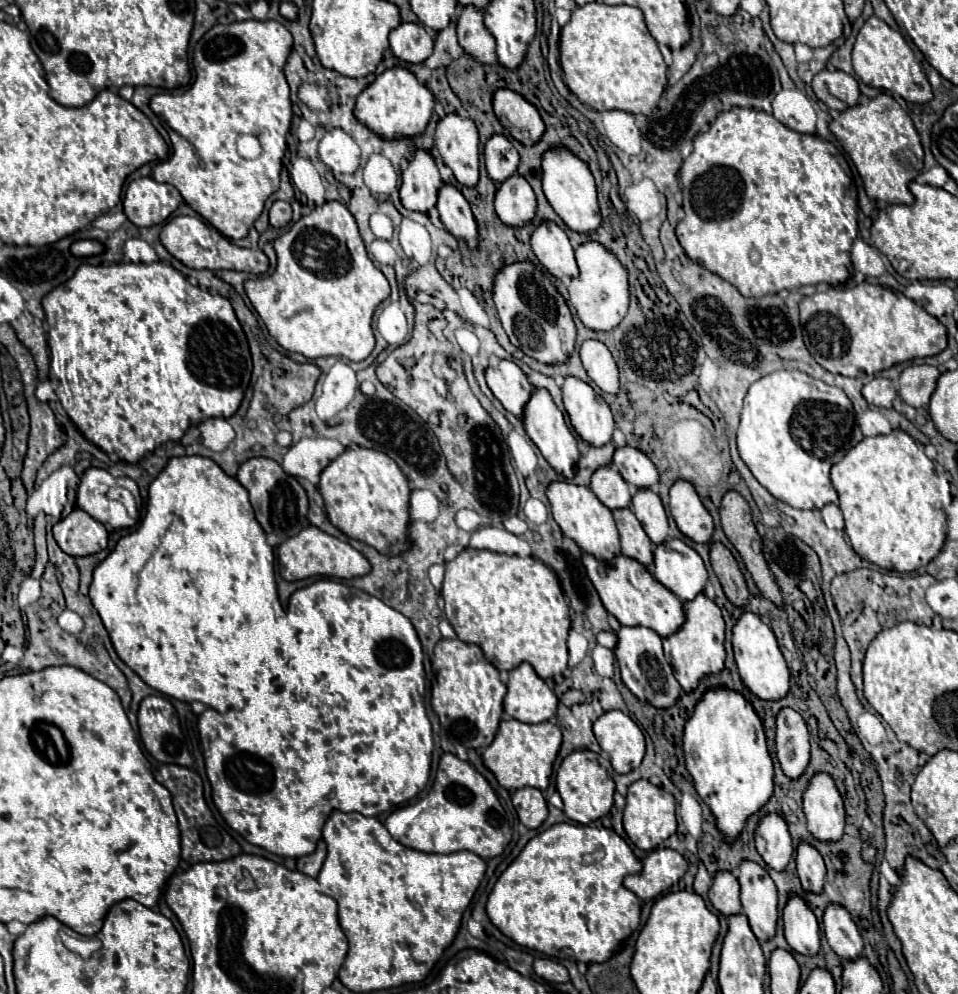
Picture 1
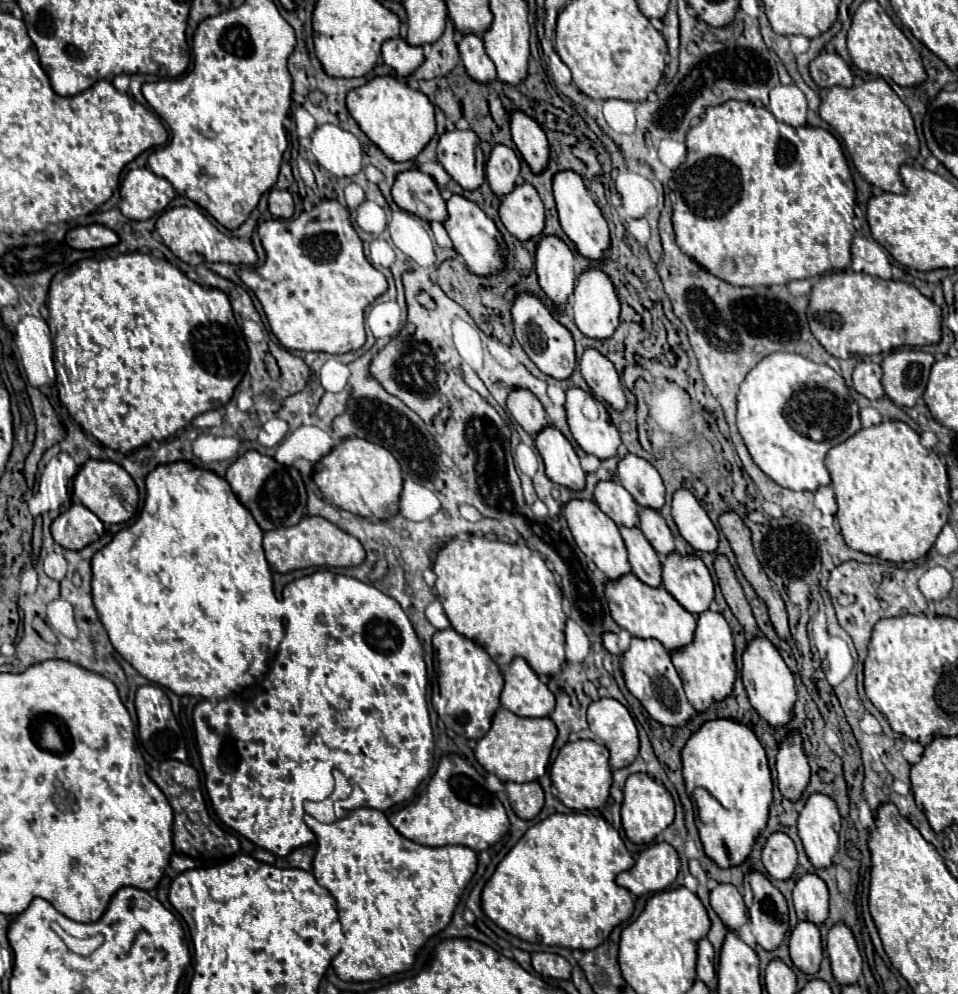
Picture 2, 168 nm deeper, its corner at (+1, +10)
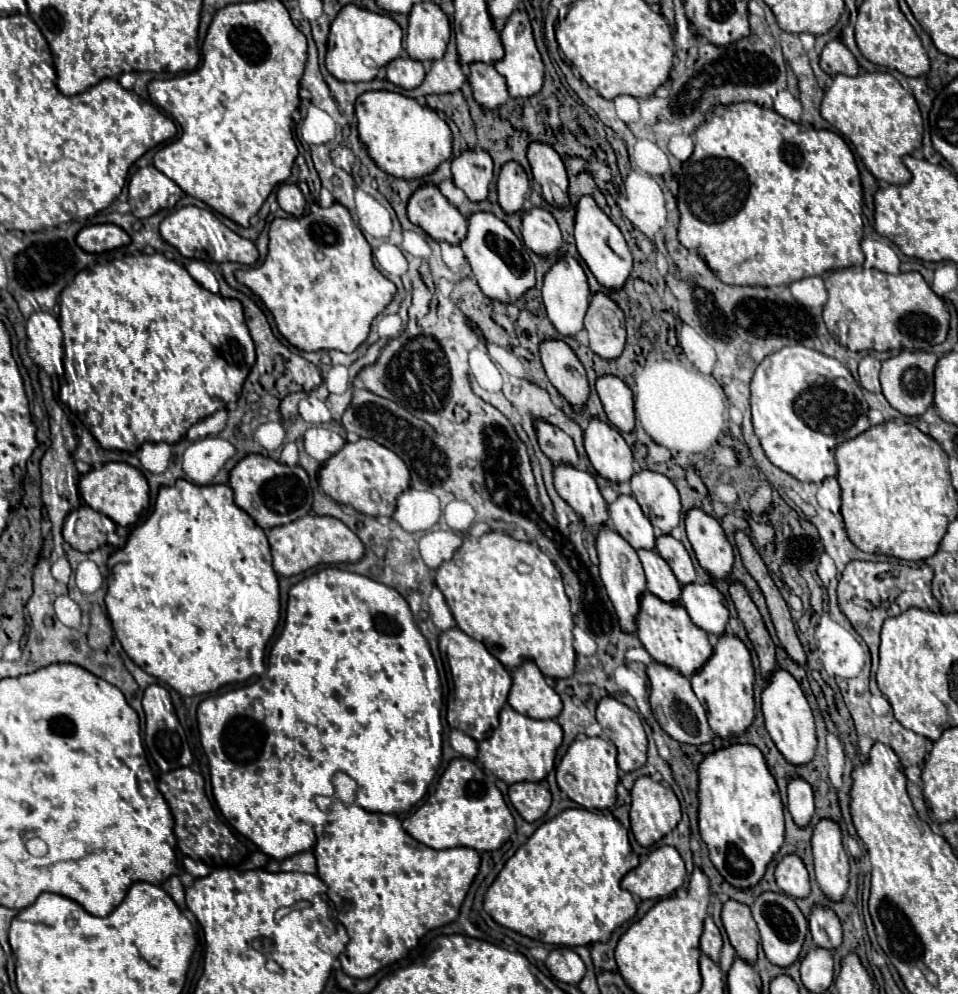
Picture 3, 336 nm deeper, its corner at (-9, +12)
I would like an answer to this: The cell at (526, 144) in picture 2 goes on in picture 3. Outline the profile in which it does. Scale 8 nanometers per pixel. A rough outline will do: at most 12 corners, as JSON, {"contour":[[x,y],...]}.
{"contour":[[532,142],[528,162],[542,198],[570,202],[568,176],[552,146]]}

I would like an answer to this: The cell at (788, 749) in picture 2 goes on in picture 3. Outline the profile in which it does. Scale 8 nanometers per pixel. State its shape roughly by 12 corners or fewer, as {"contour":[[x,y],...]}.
{"contour":[[802,778],[788,784],[788,810],[804,828],[814,816],[814,792]]}

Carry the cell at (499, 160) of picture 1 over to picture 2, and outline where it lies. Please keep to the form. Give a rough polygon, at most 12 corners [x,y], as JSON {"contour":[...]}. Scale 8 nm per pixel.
{"contour":[[496,144],[486,162],[486,180],[496,196],[514,188],[520,158]]}

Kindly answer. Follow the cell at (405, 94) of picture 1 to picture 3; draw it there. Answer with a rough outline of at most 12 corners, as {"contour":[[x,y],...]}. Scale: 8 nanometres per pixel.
{"contour":[[398,92],[356,100],[358,138],[394,178],[452,158],[452,132]]}

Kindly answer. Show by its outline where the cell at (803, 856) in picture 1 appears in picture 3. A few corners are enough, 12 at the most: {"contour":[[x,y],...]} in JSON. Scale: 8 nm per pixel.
{"contour":[[816,906],[810,932],[816,948],[836,950],[840,920],[830,908]]}

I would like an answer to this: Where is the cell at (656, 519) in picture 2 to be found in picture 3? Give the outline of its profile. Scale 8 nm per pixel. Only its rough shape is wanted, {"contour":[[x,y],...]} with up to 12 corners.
{"contour":[[658,536],[656,550],[682,586],[696,582],[682,542]]}

